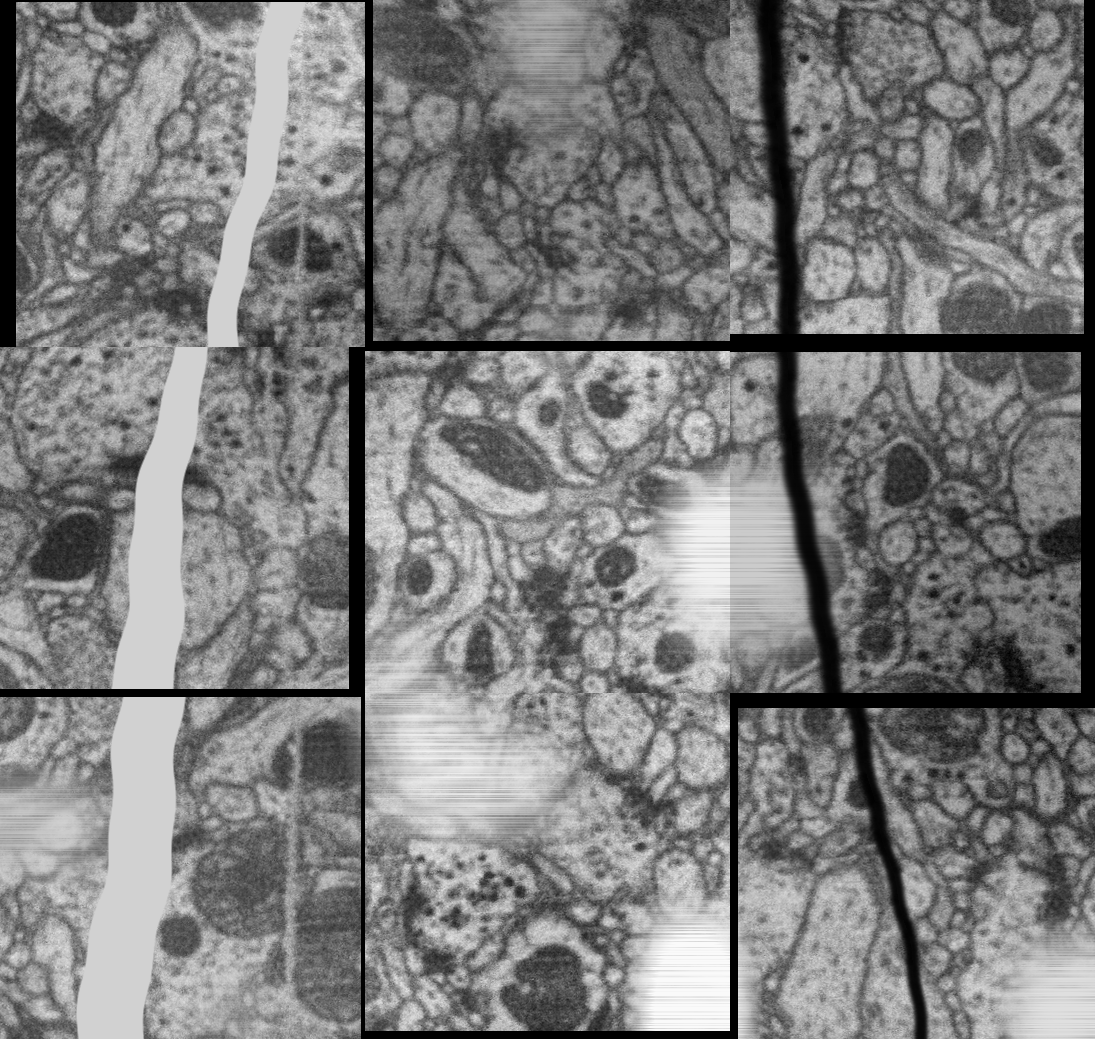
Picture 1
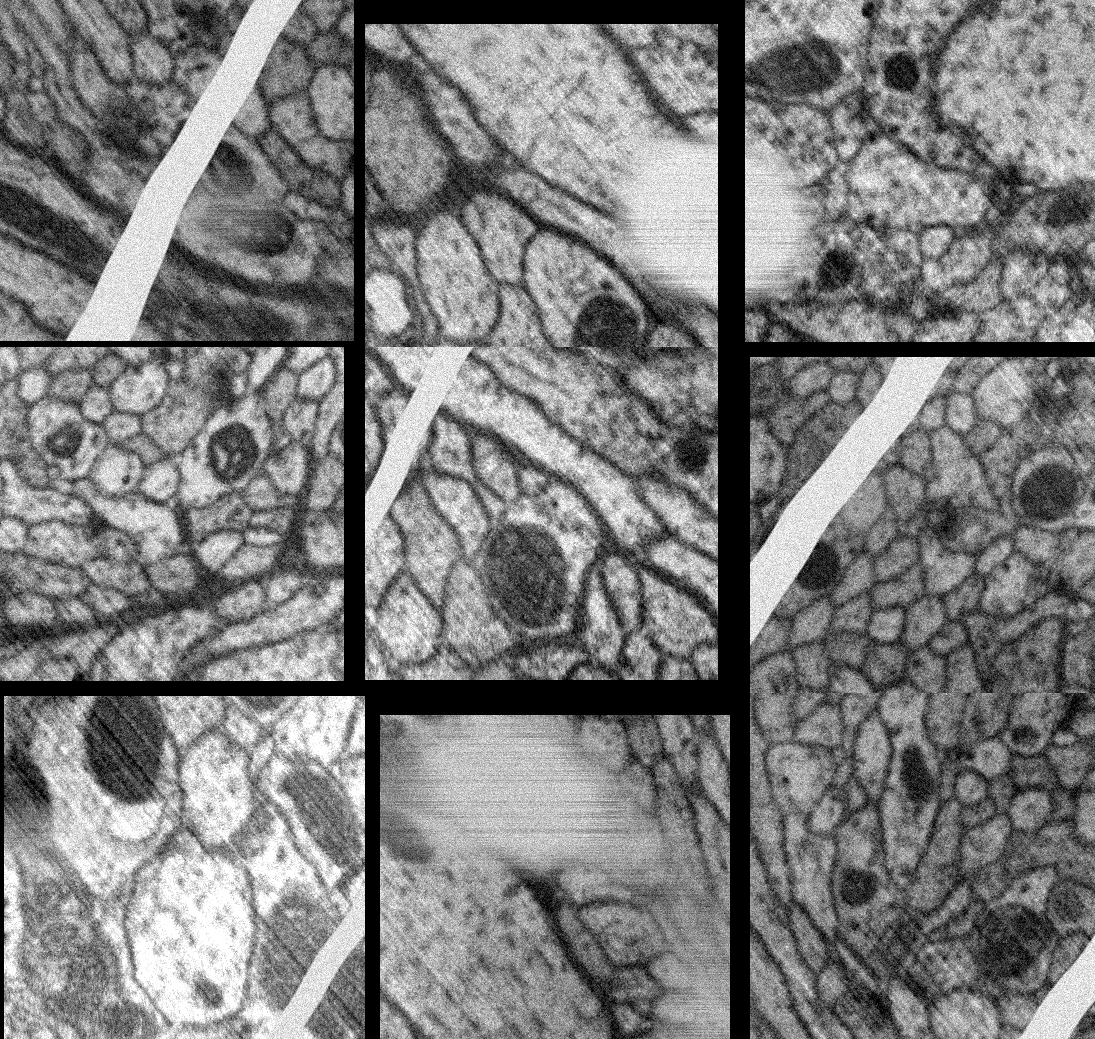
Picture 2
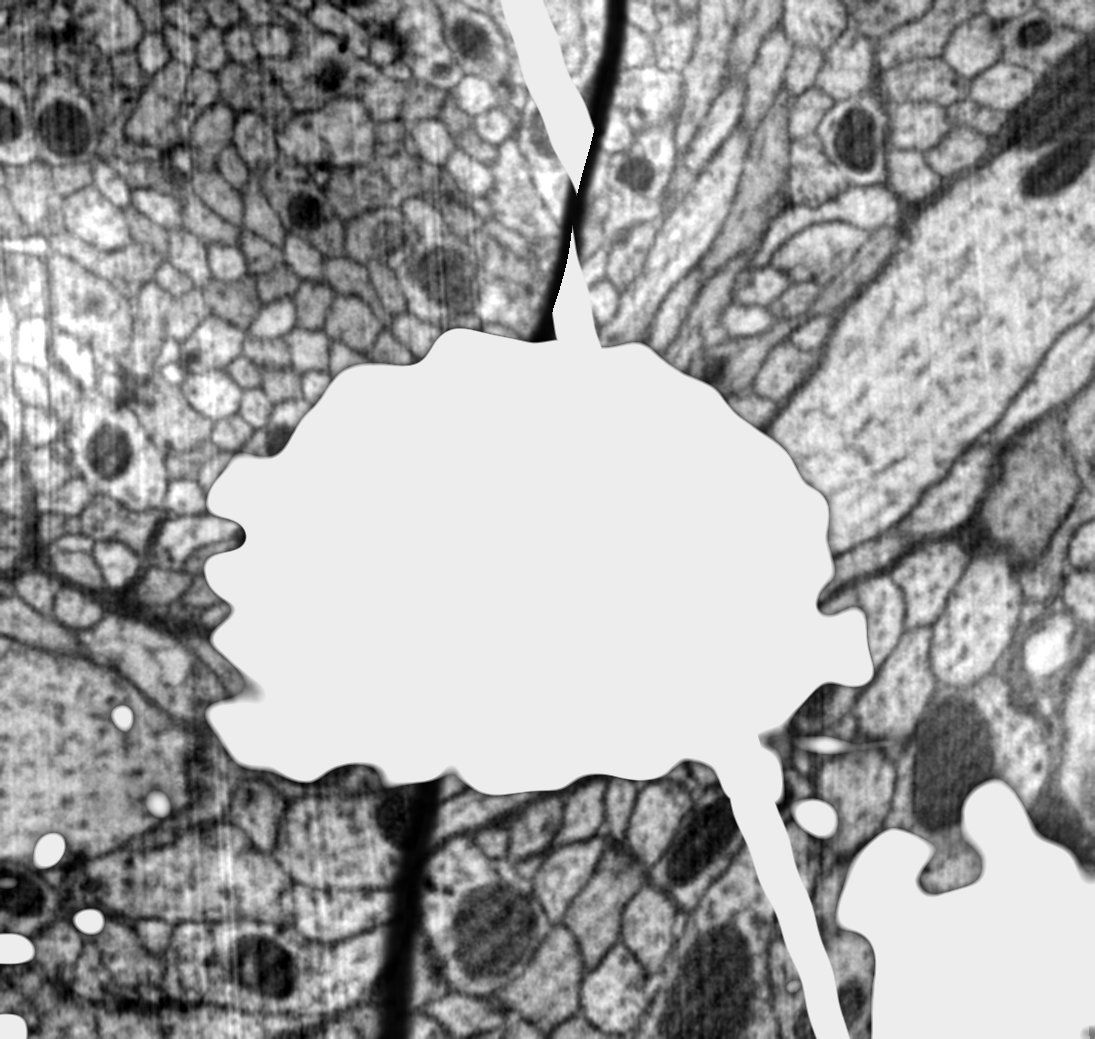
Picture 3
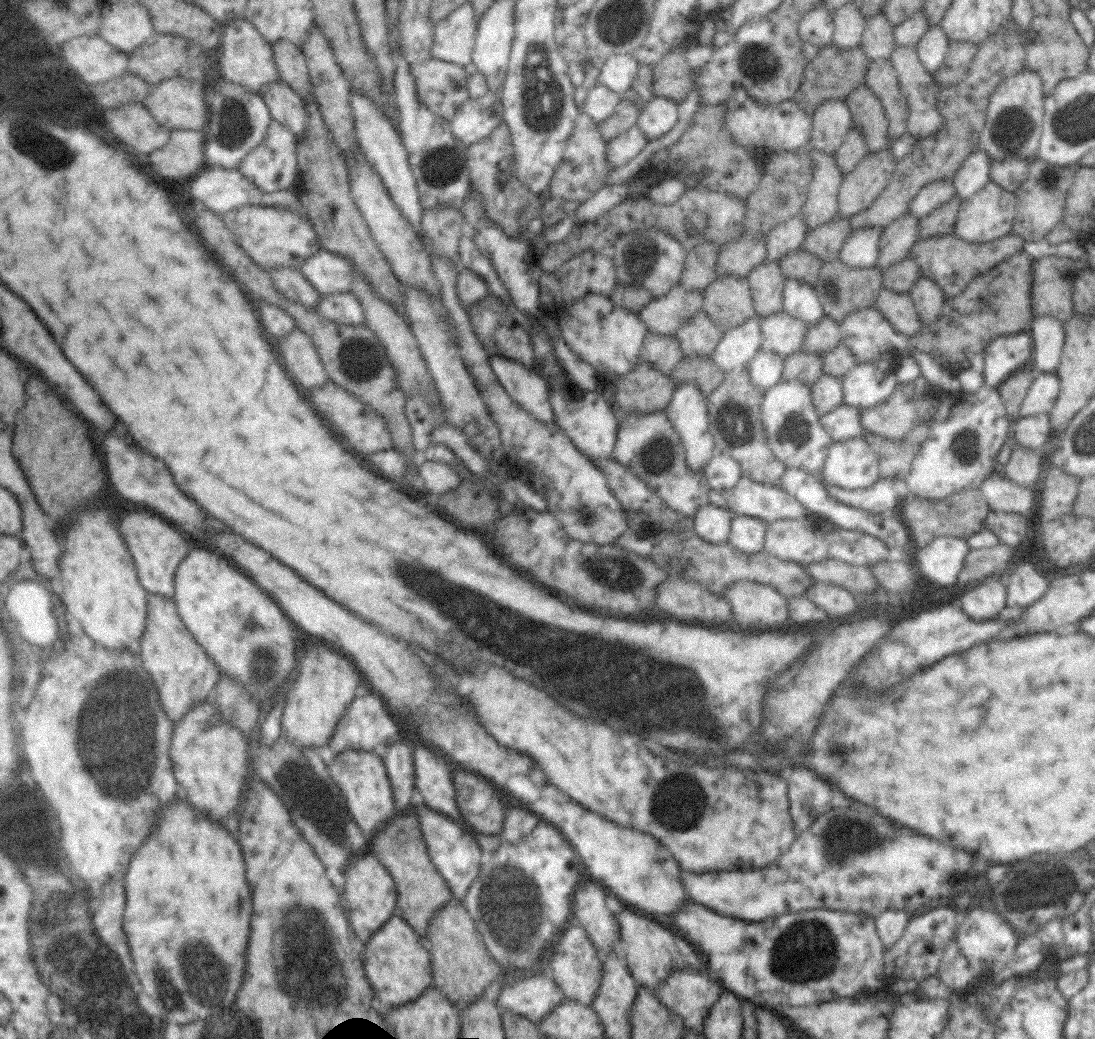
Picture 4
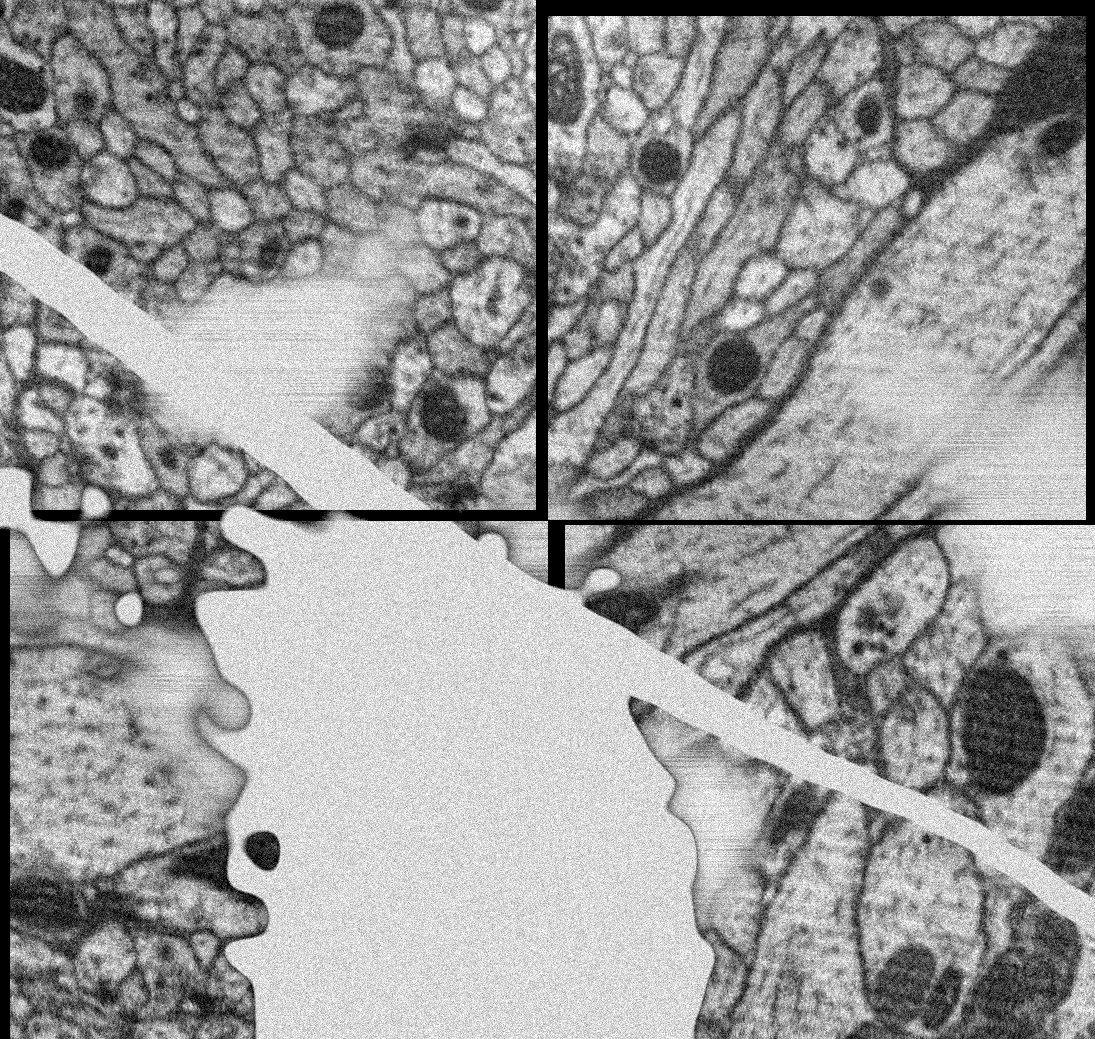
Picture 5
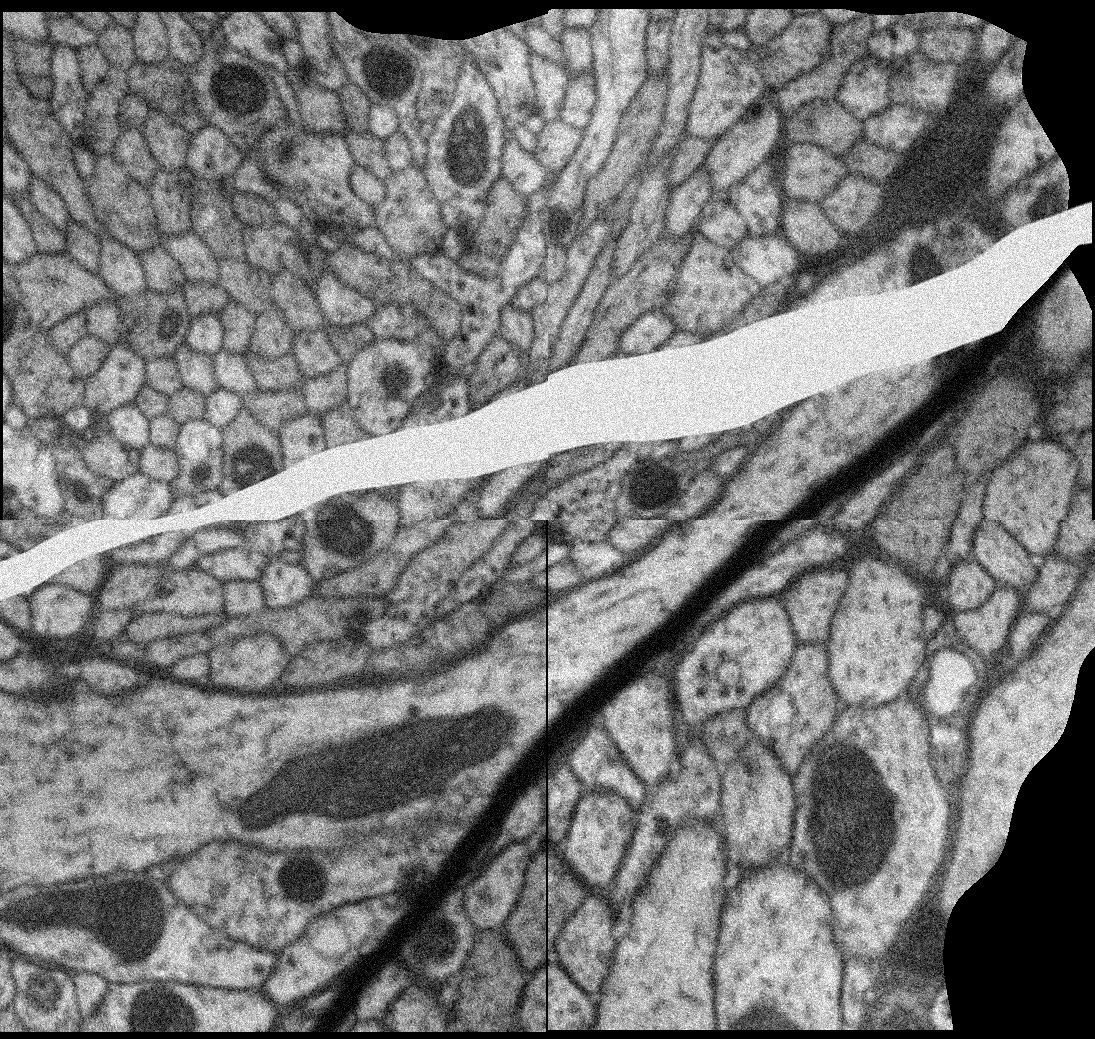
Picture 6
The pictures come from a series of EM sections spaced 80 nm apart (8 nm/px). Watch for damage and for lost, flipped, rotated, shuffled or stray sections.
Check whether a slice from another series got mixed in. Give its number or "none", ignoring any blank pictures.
1

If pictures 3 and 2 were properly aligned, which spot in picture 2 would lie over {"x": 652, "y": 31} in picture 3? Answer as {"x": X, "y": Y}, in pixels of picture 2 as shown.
{"x": 799, "y": 705}

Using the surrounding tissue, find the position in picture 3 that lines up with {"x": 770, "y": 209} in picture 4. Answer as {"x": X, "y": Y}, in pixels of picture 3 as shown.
{"x": 313, "y": 221}

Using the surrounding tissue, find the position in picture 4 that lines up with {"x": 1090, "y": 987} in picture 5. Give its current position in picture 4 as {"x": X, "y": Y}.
{"x": 14, "y": 969}

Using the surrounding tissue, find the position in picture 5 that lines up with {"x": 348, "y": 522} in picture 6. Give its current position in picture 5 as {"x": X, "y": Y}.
{"x": 448, "y": 409}

